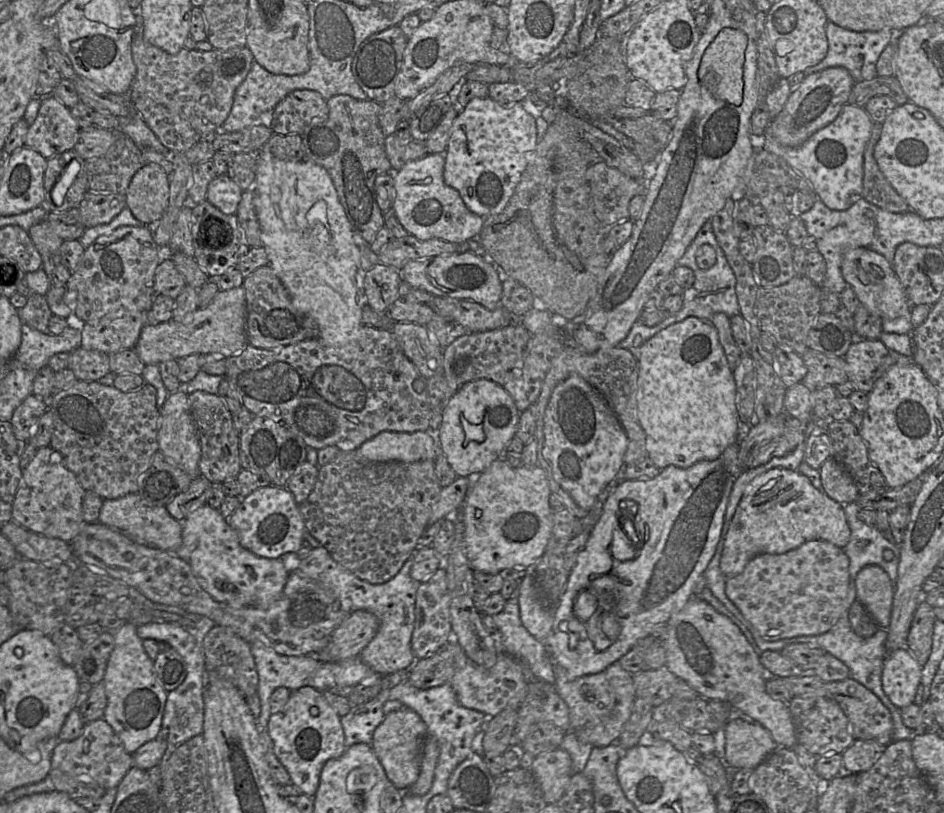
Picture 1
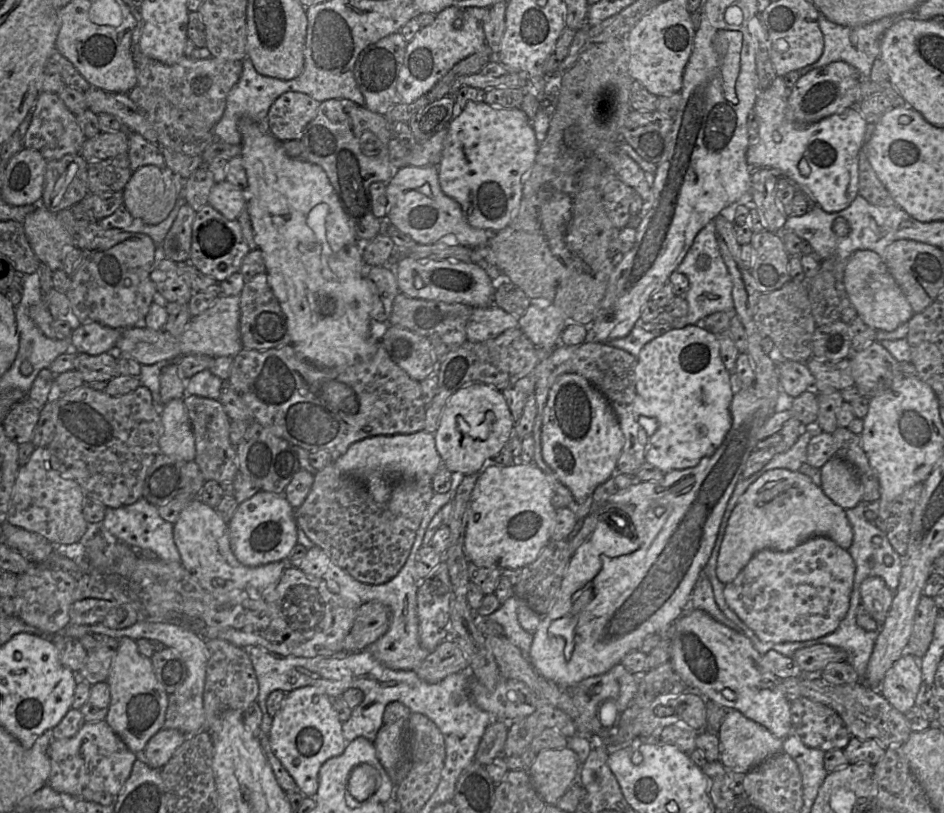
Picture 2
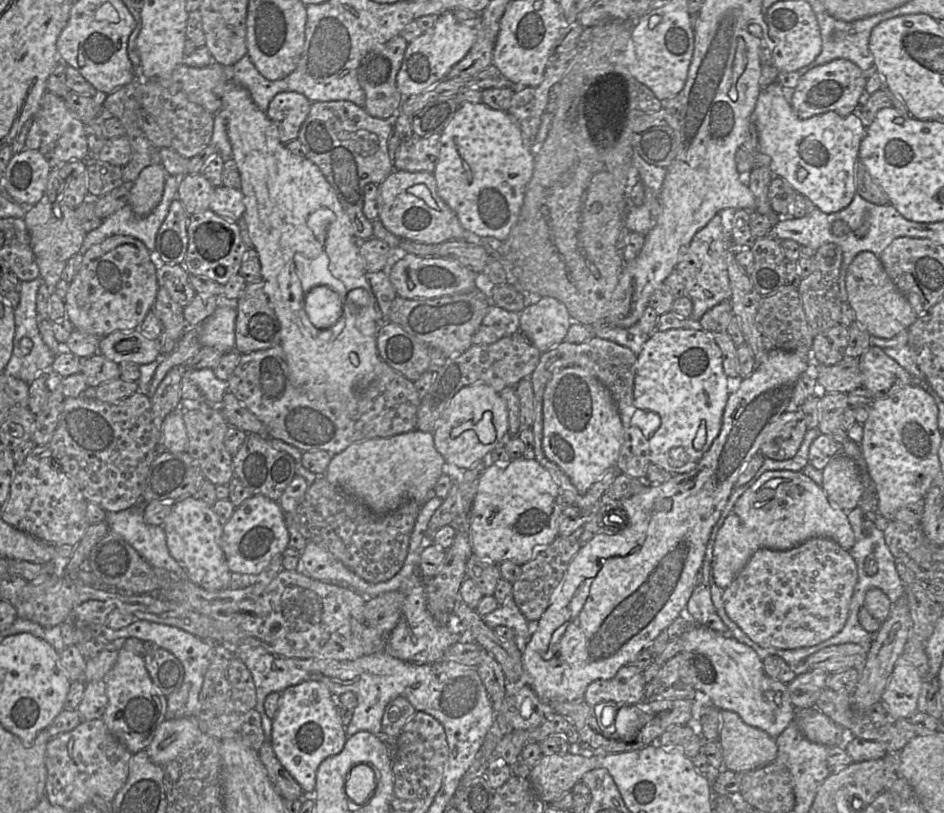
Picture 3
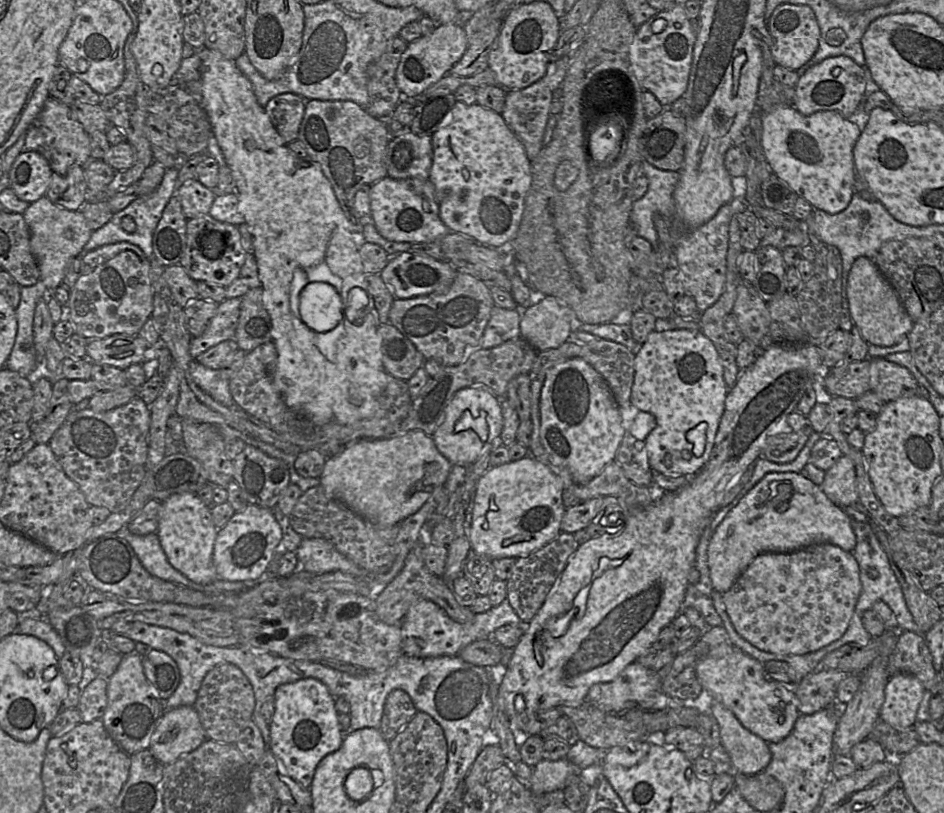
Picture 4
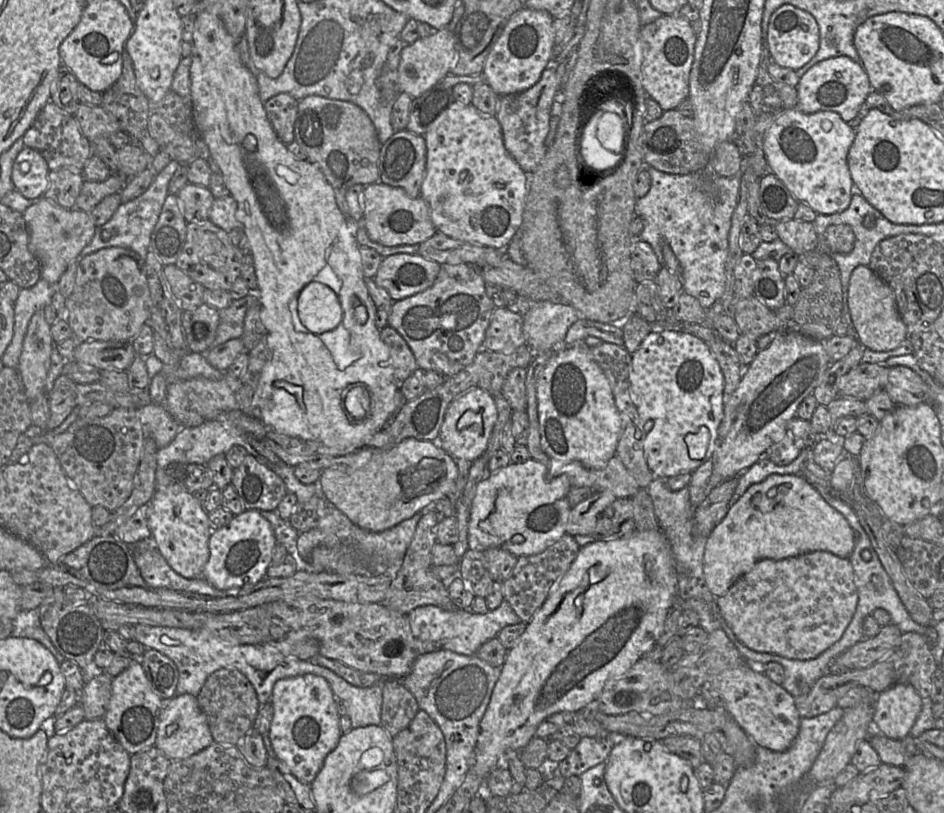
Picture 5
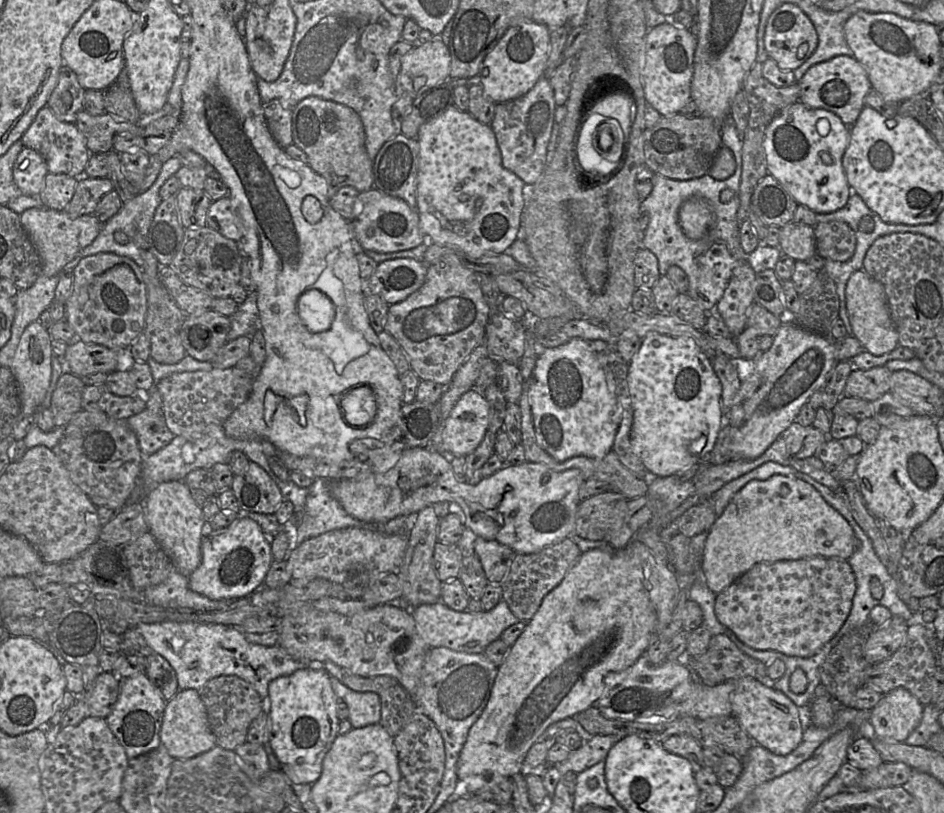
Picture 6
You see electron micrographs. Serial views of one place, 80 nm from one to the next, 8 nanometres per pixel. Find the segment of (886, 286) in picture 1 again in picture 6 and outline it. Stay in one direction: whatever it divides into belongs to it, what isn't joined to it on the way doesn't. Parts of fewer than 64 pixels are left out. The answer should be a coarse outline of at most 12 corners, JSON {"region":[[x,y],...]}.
{"region":[[860,269],[845,297],[852,335],[875,356],[898,346],[883,285]]}

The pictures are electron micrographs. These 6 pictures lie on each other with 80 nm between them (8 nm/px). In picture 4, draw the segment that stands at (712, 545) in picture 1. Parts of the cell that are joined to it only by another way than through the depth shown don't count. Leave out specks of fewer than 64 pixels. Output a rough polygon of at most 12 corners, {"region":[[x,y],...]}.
{"region":[[774,343],[729,390],[708,462],[579,545],[498,690],[586,701],[683,610],[706,527],[813,385]]}

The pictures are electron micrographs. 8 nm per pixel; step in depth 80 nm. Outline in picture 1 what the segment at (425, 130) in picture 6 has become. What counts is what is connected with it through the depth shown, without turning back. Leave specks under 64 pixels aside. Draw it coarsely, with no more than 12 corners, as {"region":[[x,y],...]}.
{"region":[[473,98],[444,182],[473,213],[503,211],[538,144],[521,103]]}

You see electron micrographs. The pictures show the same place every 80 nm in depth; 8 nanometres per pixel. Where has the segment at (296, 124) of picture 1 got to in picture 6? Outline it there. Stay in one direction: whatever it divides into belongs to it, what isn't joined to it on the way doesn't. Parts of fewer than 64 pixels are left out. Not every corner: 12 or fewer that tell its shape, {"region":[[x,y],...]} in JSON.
{"region":[[262,102],[268,128],[285,149],[293,143],[292,110]]}

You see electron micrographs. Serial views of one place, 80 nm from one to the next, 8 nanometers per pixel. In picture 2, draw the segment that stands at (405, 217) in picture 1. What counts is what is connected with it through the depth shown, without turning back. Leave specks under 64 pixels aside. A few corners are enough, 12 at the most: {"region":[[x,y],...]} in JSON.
{"region":[[437,166],[388,181],[387,220],[418,244],[488,245]]}

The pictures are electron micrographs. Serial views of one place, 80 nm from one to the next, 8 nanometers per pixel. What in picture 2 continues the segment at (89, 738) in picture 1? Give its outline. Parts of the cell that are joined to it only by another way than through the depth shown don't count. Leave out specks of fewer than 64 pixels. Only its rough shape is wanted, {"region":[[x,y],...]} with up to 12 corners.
{"region":[[105,720],[51,741],[48,784],[116,797],[139,755]]}

